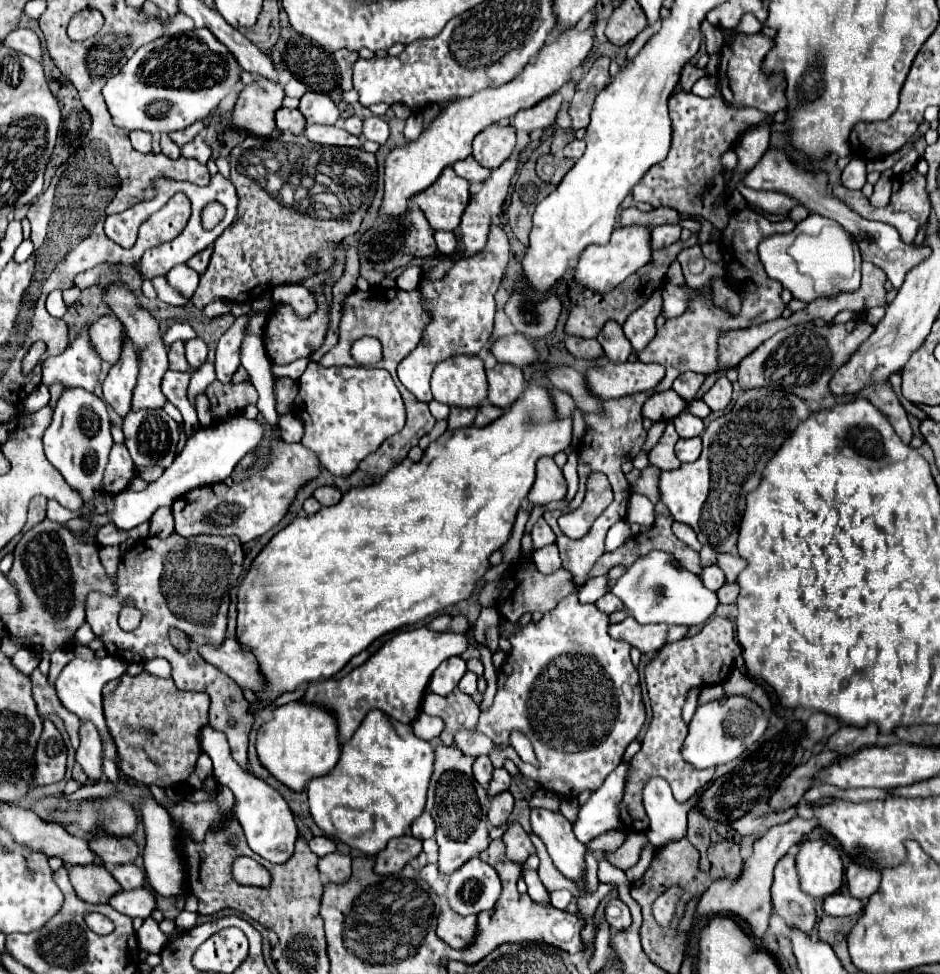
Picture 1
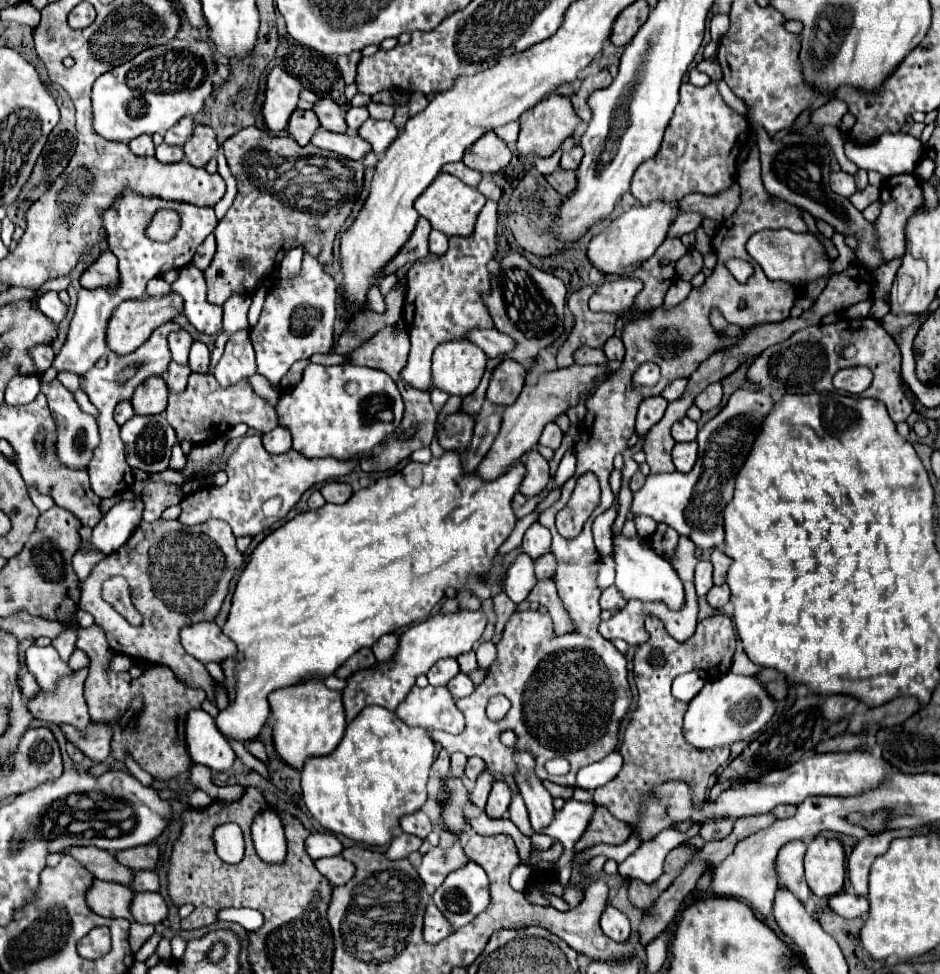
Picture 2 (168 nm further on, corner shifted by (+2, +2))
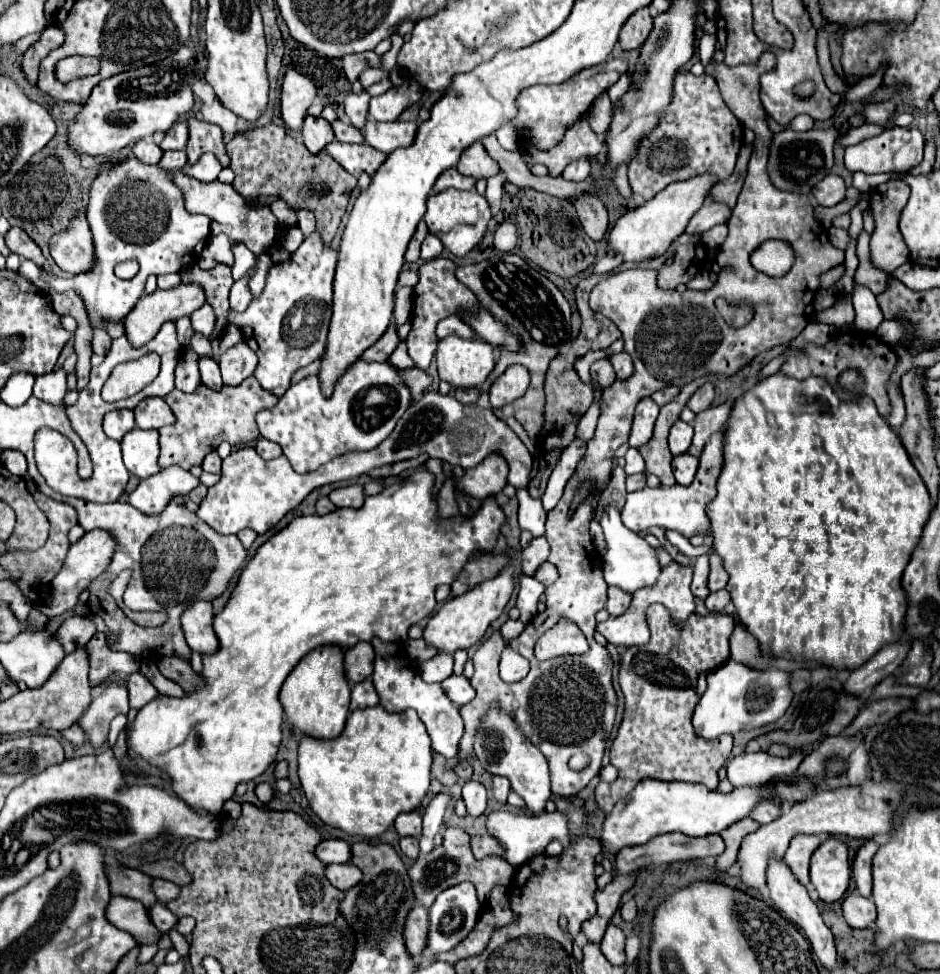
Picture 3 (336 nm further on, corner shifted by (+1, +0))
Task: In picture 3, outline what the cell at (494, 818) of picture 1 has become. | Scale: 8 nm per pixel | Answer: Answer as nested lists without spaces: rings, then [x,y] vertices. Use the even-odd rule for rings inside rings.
[[[494,776],[494,780],[492,780],[492,794],[494,794],[494,798],[500,802],[500,804],[506,804],[506,798],[508,798],[508,794],[510,794],[510,782],[508,782],[508,778],[504,778],[504,776]]]

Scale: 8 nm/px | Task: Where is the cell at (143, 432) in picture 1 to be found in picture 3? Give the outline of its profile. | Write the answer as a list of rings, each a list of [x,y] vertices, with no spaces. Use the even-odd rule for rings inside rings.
[[[134,428],[122,438],[124,464],[130,474],[138,478],[148,478],[160,472],[160,434],[158,430],[140,430]]]

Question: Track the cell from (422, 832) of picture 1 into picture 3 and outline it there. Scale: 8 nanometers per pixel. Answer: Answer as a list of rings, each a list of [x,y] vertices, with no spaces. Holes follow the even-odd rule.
[[[408,812],[408,814],[400,814],[396,818],[396,832],[400,836],[420,836],[422,834],[422,816],[418,812]]]

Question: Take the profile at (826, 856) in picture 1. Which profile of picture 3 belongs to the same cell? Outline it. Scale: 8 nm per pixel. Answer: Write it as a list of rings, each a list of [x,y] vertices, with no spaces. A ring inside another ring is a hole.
[[[826,838],[812,854],[810,880],[824,902],[836,902],[844,896],[850,884],[850,862],[846,844],[836,838]]]

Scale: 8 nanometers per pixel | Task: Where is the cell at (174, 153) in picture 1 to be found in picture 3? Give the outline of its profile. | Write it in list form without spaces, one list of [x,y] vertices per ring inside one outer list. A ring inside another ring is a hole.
[[[178,150],[178,152],[164,152],[162,160],[158,162],[160,168],[164,170],[180,170],[186,164],[186,152]]]

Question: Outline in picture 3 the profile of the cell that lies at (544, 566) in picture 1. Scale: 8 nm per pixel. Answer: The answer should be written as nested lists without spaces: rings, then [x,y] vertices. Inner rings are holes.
[[[544,562],[544,564],[536,570],[534,578],[536,578],[538,582],[542,582],[544,586],[550,586],[550,584],[554,584],[554,580],[558,578],[558,570],[556,570],[556,566],[552,566],[550,562]]]

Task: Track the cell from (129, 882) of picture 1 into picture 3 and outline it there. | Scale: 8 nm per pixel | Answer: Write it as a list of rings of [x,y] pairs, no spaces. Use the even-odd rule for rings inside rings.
[[[154,880],[152,890],[154,890],[158,902],[166,904],[166,902],[170,902],[170,900],[174,900],[178,896],[180,888],[174,882],[168,882],[168,880]]]

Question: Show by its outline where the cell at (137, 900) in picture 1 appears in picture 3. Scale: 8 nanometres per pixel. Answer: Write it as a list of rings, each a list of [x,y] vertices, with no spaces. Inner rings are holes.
[[[156,902],[156,906],[152,906],[152,908],[148,908],[148,916],[160,932],[168,932],[178,922],[178,918],[166,908],[166,904],[160,904],[160,902]]]

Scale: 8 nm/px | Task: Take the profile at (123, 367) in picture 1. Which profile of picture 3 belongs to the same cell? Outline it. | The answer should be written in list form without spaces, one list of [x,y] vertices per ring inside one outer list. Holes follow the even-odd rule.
[[[114,410],[104,416],[104,432],[114,440],[122,440],[122,436],[134,426],[136,422],[132,410]]]

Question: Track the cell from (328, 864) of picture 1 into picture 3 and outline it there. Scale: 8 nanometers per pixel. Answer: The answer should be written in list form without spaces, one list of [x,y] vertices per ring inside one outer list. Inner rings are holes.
[[[346,862],[346,864],[328,864],[326,870],[324,870],[324,874],[326,874],[328,882],[332,886],[336,886],[338,890],[342,890],[342,892],[350,890],[352,886],[356,886],[362,880],[360,868],[356,868],[350,862]]]

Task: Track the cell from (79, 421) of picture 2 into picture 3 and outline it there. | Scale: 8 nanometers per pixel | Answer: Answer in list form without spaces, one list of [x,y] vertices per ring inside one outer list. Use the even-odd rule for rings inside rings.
[[[54,370],[44,376],[38,376],[36,384],[34,384],[34,396],[44,402],[50,402],[54,406],[64,406],[66,374],[62,370]]]

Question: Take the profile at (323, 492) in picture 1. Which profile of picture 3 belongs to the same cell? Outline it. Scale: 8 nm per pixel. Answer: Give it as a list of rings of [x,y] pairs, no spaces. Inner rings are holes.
[[[352,484],[352,486],[342,486],[342,488],[336,488],[328,494],[328,498],[332,500],[332,504],[336,508],[360,508],[364,504],[364,490],[362,486],[358,484]]]

